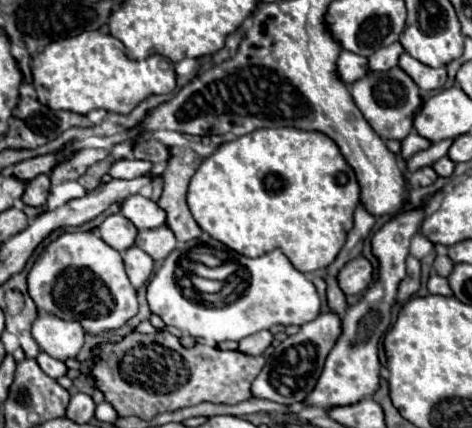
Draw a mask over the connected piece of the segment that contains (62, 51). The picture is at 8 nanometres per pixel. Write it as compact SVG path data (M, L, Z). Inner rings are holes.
M98 30L94 32L82 32L74 38L66 38L62 42L52 42L42 50L40 54L34 56L32 60L32 80L34 88L38 92L38 100L48 106L50 110L68 110L76 114L88 114L90 110L104 108L108 112L116 114L130 114L144 98L150 94L170 94L176 88L176 72L174 64L164 58L164 56L148 56L144 60L130 60L124 54L122 42L110 34L100 34Z

